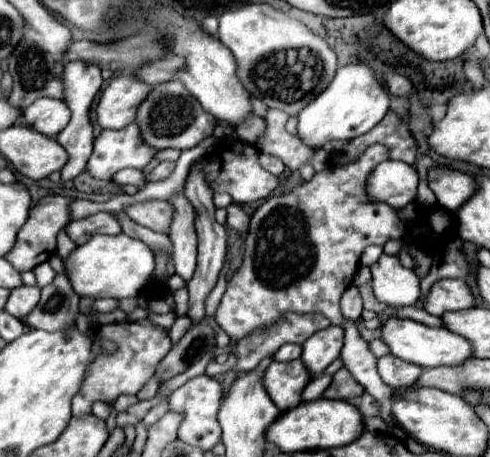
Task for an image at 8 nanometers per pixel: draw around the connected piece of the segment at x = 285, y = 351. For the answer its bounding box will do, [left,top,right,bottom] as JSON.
[273,345,301,361]

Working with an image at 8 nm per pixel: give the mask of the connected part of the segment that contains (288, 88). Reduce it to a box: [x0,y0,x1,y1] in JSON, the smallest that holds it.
[219,5,337,115]

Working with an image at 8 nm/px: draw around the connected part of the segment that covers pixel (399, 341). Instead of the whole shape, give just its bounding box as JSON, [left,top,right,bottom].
[381,317,471,367]

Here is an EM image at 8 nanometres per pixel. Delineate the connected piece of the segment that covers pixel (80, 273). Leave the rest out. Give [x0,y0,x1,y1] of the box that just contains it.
[65,233,155,299]

